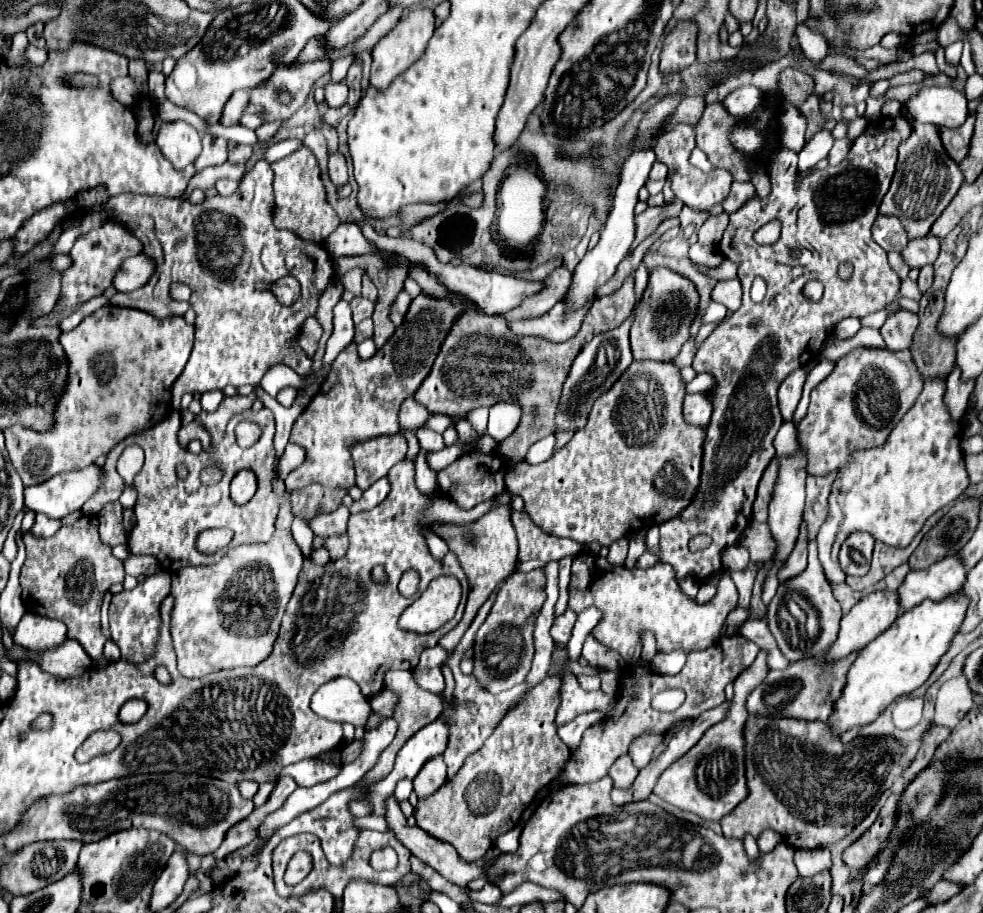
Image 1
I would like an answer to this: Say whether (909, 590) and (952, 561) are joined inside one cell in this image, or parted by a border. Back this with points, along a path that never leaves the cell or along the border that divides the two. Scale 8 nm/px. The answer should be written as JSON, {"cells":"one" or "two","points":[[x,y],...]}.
{"cells":"one","points":[[914,586]]}

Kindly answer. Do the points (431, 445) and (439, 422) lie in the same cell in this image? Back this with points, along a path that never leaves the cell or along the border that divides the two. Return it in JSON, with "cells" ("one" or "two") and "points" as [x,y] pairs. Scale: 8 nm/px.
{"cells":"two","points":[[421,428],[429,430],[433,429],[434,431],[436,431],[436,433],[442,434]]}

